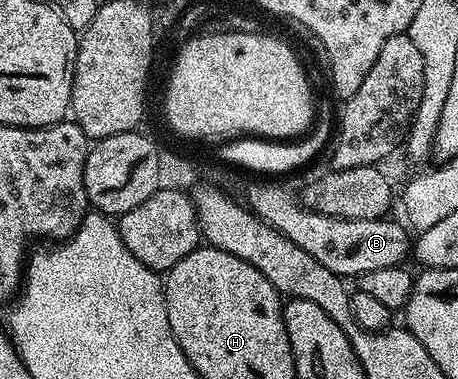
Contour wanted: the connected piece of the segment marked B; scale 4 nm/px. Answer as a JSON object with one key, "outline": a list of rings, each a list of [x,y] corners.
{"outline":[[[260,183],[250,188],[246,203],[256,216],[290,237],[294,245],[302,245],[314,261],[326,265],[330,273],[341,277],[359,277],[362,273],[370,273],[370,269],[399,267],[410,255],[410,235],[408,239],[404,232],[405,224],[395,223],[392,217],[366,221],[326,217],[317,211],[307,210],[297,196],[295,199],[286,188],[275,187],[272,183]]]}

